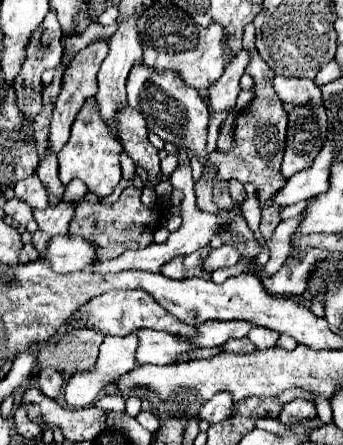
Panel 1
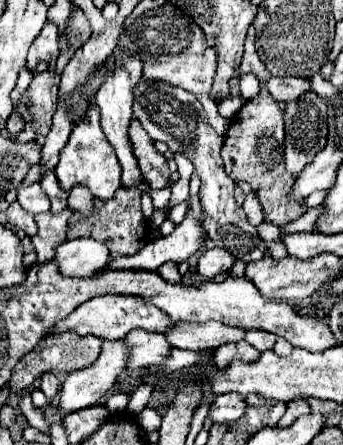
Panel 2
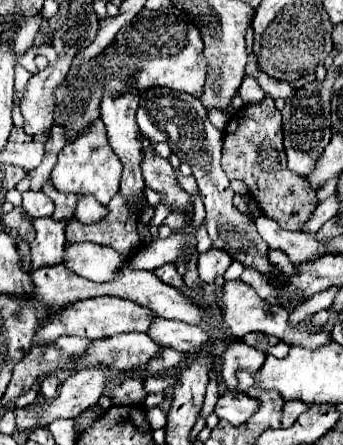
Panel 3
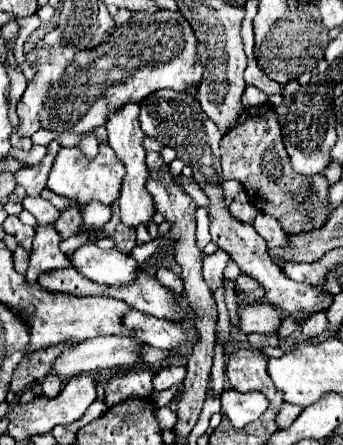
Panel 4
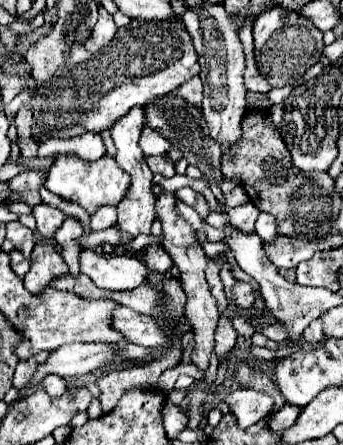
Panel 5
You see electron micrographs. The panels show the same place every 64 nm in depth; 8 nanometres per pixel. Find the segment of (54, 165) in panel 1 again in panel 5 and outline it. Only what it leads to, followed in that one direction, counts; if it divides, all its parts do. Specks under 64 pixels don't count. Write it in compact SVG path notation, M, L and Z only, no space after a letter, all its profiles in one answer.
M66 218L60 226L60 232L56 232L56 242L62 246L62 258L70 268L72 276L80 274L80 238L82 238L82 224L76 218Z

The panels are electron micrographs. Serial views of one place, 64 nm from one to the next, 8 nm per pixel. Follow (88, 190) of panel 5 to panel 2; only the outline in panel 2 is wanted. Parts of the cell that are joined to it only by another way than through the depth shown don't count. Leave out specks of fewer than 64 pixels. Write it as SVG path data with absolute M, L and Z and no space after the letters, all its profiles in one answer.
M92 104L92 112L88 112L88 116L84 116L84 120L74 126L68 144L60 150L60 162L54 168L58 184L64 190L72 190L76 184L84 184L94 194L94 198L110 200L120 188L120 172L120 162L100 126L100 112L96 104Z

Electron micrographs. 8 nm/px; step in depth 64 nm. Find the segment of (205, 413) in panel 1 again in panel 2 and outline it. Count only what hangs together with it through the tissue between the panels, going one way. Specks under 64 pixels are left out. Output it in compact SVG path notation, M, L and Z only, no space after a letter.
M220 394L214 398L210 418L214 422L238 422L246 412L246 400L240 394Z

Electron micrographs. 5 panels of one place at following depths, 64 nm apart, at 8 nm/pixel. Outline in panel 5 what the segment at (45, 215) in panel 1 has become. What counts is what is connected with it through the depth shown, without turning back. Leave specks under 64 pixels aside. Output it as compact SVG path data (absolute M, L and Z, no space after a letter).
M44 240L44 244L38 244L32 252L32 266L24 278L24 288L32 294L40 294L64 274L68 274L68 266L54 250L54 242Z

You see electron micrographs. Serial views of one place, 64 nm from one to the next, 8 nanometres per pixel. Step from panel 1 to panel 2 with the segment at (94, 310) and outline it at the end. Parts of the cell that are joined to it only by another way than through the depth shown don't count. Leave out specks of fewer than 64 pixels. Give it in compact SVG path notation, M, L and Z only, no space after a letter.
M106 294L106 296L92 298L84 304L80 304L80 308L70 312L66 316L66 320L56 322L56 326L52 326L48 334L60 334L66 330L74 330L80 336L92 334L92 336L98 336L102 340L120 340L134 328L142 328L148 332L164 332L170 326L172 326L172 322L168 320L168 316L164 316L164 312L160 312L154 304L148 304L148 300L140 300L138 296L130 298L130 296Z

